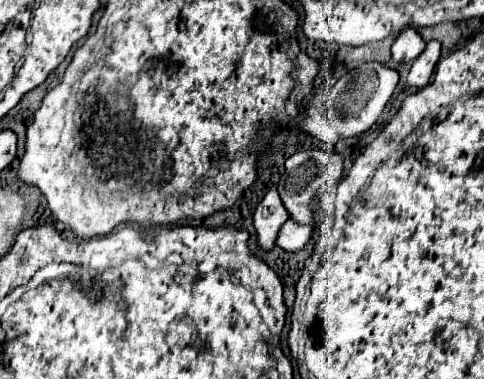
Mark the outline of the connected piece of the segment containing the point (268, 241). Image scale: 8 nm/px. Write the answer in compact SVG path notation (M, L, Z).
M269 188L265 198L257 204L253 212L253 226L255 226L255 236L257 236L257 246L263 248L265 252L275 246L275 238L283 222L289 220L287 210L279 198L277 188Z

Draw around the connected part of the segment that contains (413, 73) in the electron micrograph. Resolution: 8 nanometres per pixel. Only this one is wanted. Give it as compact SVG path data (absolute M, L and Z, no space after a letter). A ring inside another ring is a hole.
M437 40L427 42L421 56L417 56L417 60L413 62L413 66L409 70L409 76L407 76L407 82L415 88L427 86L437 62L439 62L439 54L441 54L441 44Z

